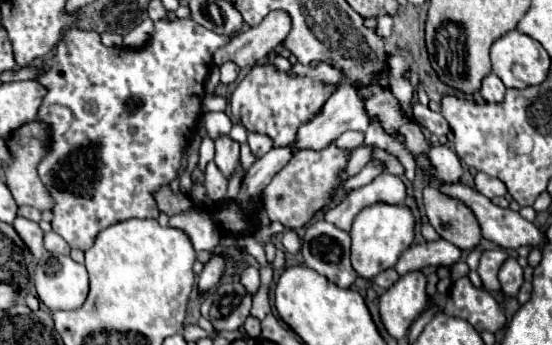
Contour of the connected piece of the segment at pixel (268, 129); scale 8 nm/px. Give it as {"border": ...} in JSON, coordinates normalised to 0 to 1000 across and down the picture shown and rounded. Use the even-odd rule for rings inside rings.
{"border":[[[464,188],[420,270],[417,316],[420,333],[431,339],[449,380],[489,391],[496,403],[496,426],[525,420],[543,357],[572,333],[601,264],[605,252],[562,235],[558,223],[529,223],[507,212],[496,188]]]}

